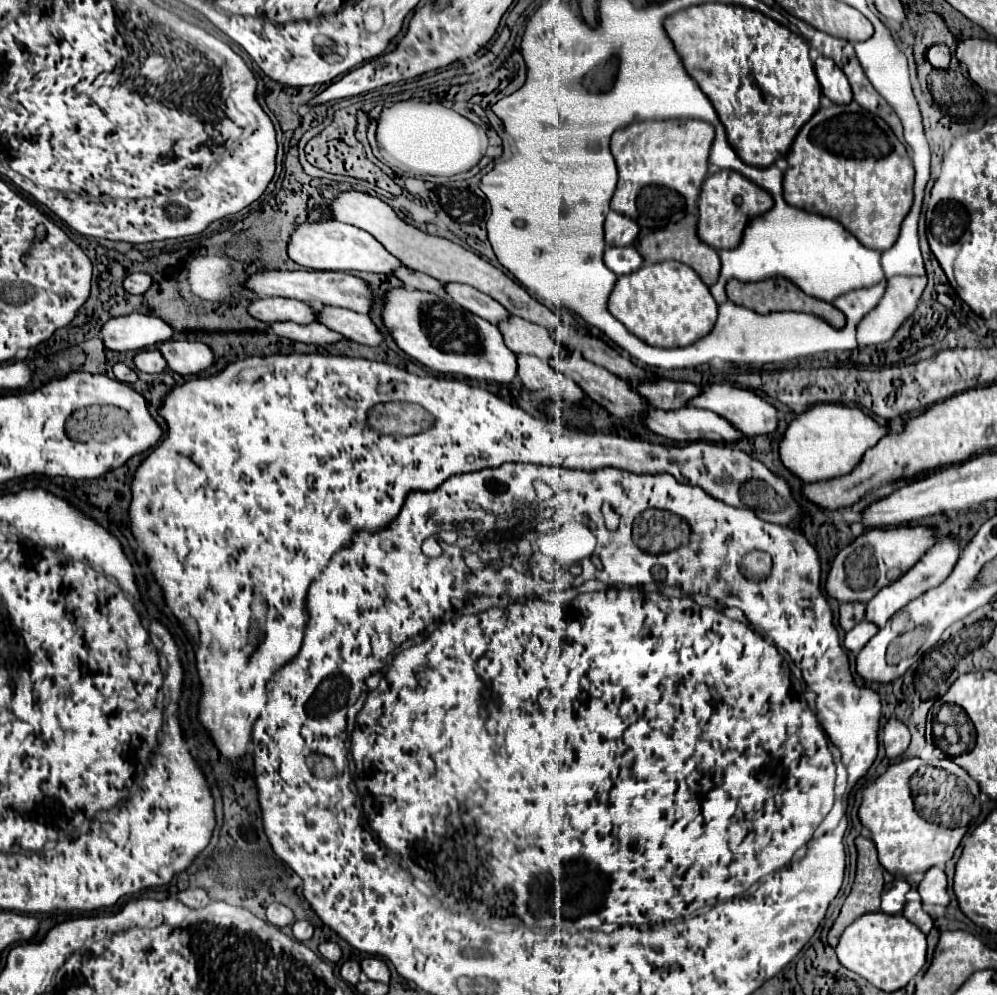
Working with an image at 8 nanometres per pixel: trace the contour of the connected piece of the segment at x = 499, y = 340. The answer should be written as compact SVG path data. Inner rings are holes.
M394 288L386 294L382 314L396 344L434 372L500 384L510 384L518 376L518 358L504 344L502 332L488 320L462 310L462 306L450 298L410 288Z

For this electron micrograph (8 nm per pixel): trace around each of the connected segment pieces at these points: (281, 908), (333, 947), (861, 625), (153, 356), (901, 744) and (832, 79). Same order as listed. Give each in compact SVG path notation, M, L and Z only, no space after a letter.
M270 904L266 910L266 918L270 924L284 928L284 926L292 926L294 924L294 912L290 908L286 908L284 904Z
M324 942L324 944L320 944L320 954L328 960L328 962L338 962L340 958L342 958L342 950L340 950L340 946L338 944L334 944L334 942Z
M862 620L862 622L858 622L858 624L846 634L844 646L846 646L848 650L852 650L852 652L860 652L860 650L866 646L866 642L868 642L876 632L878 632L878 626L876 626L874 622Z
M152 348L152 350L144 350L134 358L134 366L140 372L150 372L150 374L160 374L164 370L168 370L168 362L162 356L160 350Z
M890 718L884 732L882 732L882 742L886 748L886 756L890 760L898 758L906 752L908 744L910 744L910 730L906 728L906 724L898 722L896 718Z
M820 56L814 62L814 68L816 68L816 76L820 80L824 96L828 96L834 104L850 104L852 102L850 82L848 82L846 74L842 74L842 70L838 70L834 60Z

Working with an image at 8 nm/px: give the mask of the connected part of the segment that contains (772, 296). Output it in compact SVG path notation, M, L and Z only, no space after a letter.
M782 276L768 278L768 280L762 280L762 282L748 282L748 284L746 282L740 282L740 280L730 280L726 284L726 294L728 294L728 300L732 300L734 304L744 306L744 308L750 308L750 310L754 310L758 314L792 310L792 312L814 314L814 316L826 320L834 328L842 328L846 324L846 318L844 318L844 314L838 308L834 308L832 304L826 304L824 300L818 300L818 298L812 298L812 296L804 294L794 282L790 282L788 278L782 278Z

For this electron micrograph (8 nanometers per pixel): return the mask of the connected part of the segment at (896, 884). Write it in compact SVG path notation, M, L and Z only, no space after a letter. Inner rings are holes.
M894 880L888 890L882 892L882 912L886 914L900 914L902 906L906 904L906 892L910 890L906 880Z

